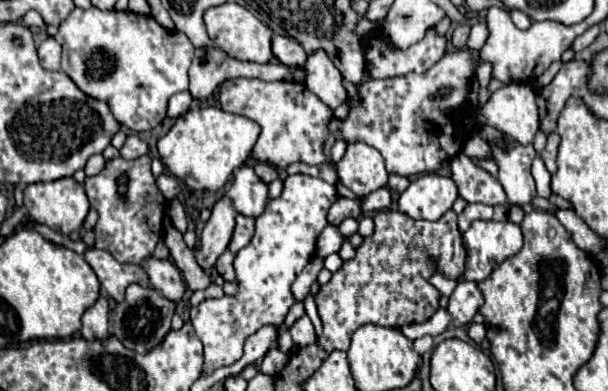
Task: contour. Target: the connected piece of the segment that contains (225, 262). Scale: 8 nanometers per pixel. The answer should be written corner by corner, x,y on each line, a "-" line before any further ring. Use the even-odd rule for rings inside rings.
226,250
216,262
216,270
226,282
234,282
234,266
232,266
232,262
234,262
234,254
230,250

